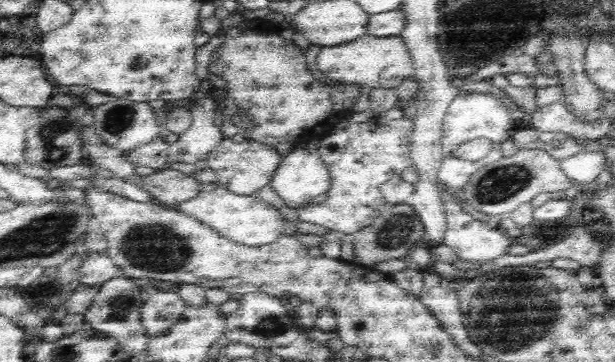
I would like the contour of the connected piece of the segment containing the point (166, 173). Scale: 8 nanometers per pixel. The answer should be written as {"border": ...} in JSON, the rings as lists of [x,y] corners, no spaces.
{"border":[[[168,167],[164,170],[158,170],[153,173],[153,175],[140,177],[139,184],[141,184],[145,190],[149,191],[149,194],[155,198],[157,203],[170,207],[177,207],[180,203],[195,199],[195,196],[199,195],[202,185],[202,183],[195,178],[195,174],[183,174],[183,172]]]}

